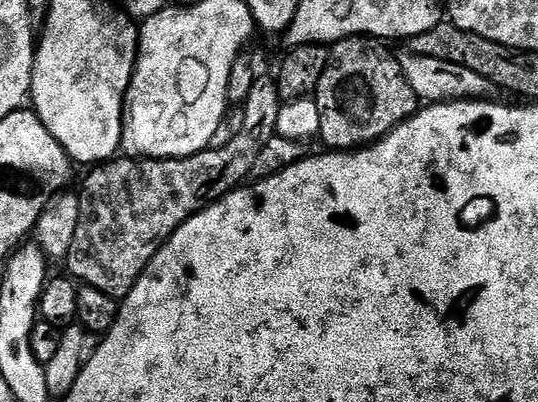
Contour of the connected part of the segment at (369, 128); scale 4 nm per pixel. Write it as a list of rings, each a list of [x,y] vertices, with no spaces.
[[[358,36],[344,38],[332,47],[329,67],[323,72],[323,80],[317,85],[316,100],[319,108],[320,141],[325,141],[330,151],[352,152],[374,142],[381,141],[401,122],[405,122],[419,109],[419,99],[411,92],[411,84],[403,76],[398,55],[388,50],[384,41]]]

